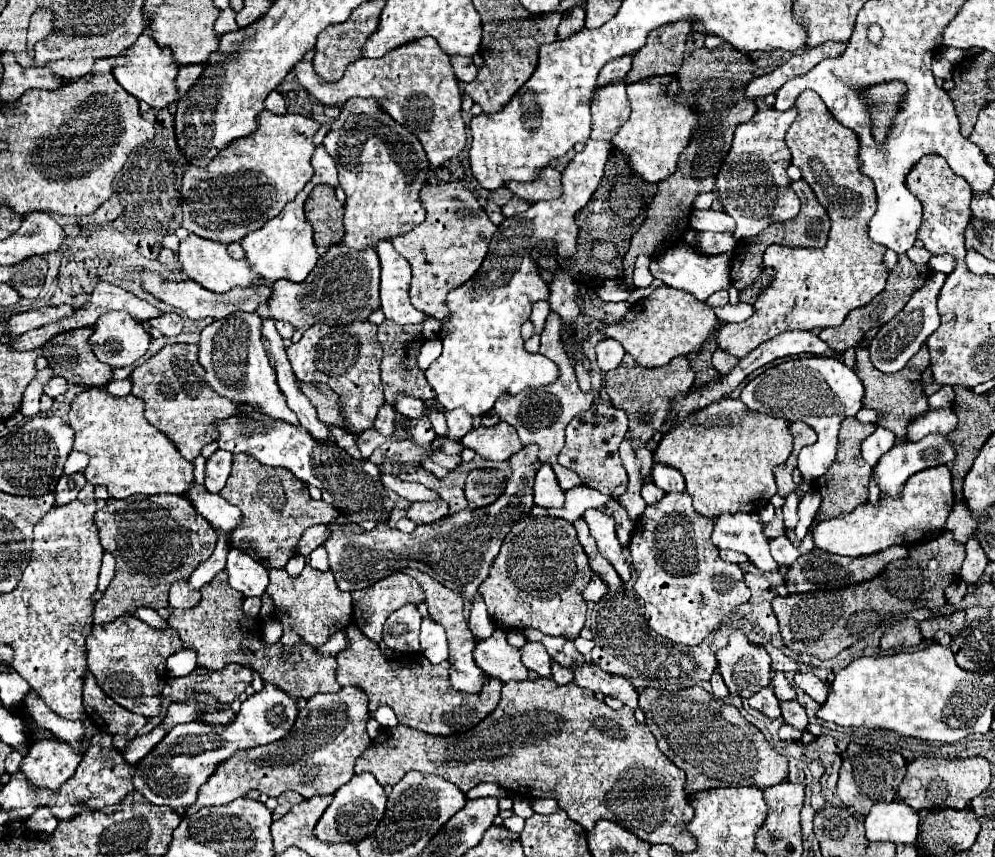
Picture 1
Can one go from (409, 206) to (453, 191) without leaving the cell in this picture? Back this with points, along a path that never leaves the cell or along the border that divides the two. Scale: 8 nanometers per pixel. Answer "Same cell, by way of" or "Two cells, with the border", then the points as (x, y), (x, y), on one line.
Two cells, with the border (405, 234), (406, 232), (411, 232), (418, 224), (424, 221), (425, 208), (419, 201), (419, 191), (424, 184), (429, 183)

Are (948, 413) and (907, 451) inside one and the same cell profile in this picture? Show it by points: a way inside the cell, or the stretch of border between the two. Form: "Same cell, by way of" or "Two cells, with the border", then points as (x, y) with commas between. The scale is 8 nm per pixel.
Two cells, with the border (907, 441), (919, 442), (922, 441), (922, 438), (929, 437), (930, 434), (948, 437)

